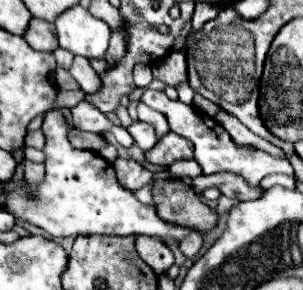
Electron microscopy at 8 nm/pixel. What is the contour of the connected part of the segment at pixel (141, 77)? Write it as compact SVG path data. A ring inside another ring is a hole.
M136 65L134 67L134 85L136 87L148 87L148 83L152 81L152 71L148 65Z

